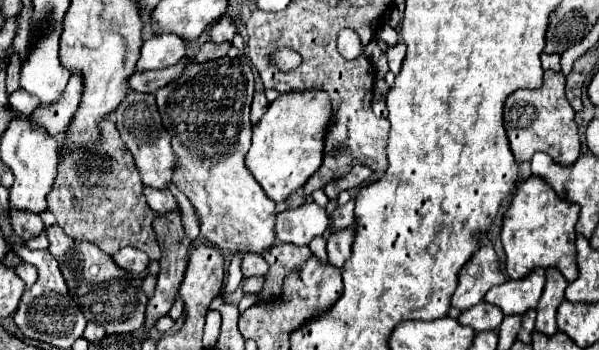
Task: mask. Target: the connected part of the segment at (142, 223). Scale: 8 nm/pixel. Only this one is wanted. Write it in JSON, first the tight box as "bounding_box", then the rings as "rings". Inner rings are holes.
{"bounding_box":[46,119,160,261],"rings":[[[110,119],[98,123],[100,139],[90,145],[62,145],[58,151],[58,175],[46,197],[48,211],[54,213],[56,223],[66,235],[78,241],[90,241],[104,253],[112,255],[122,247],[144,251],[152,261],[160,259],[152,221],[154,213],[142,197],[140,173],[134,165],[132,153],[120,139],[116,125]]]}

